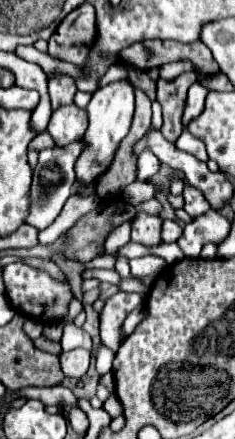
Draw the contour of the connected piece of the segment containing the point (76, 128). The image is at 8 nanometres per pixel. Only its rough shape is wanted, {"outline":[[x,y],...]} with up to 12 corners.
{"outline":[[76,105],[54,109],[48,133],[56,145],[80,141],[86,111]]}

